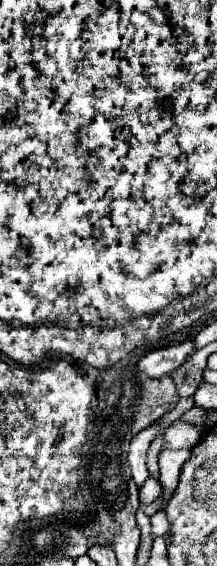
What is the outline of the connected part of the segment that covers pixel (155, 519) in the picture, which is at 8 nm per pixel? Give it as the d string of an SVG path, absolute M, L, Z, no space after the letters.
M159 511L150 516L151 534L154 537L164 536L170 529L169 521L164 511Z

